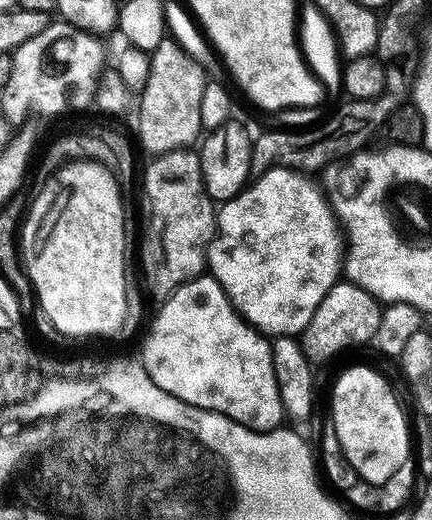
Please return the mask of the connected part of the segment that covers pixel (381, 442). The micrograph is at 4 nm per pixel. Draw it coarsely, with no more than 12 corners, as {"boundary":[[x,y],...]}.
{"boundary":[[365,365],[333,385],[341,455],[387,483],[410,460],[411,421]]}

